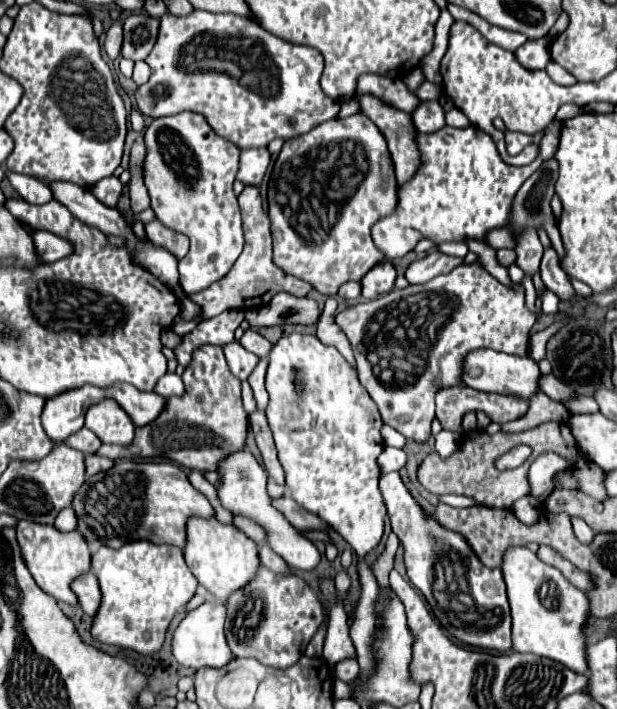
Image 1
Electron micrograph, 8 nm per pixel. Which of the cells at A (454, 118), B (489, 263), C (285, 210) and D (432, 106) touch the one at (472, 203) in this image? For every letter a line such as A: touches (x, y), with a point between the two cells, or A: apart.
A: touches (458, 127)
B: touches (474, 239)
C: touches (382, 218)
D: touches (431, 131)

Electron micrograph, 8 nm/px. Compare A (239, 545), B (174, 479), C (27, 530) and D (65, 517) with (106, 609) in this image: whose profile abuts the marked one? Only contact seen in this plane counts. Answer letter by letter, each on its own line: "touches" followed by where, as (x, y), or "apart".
A: touches (190, 568)
B: touches (138, 540)
C: touches (90, 560)
D: apart

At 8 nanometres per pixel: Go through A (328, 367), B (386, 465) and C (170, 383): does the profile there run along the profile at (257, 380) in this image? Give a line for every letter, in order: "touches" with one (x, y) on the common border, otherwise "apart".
A: touches (264, 384)
B: apart
C: apart

